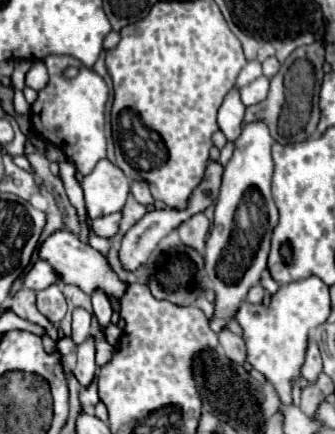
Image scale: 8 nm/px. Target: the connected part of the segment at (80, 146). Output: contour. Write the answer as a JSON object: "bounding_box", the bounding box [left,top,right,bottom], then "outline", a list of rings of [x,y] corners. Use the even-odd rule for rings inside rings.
{"bounding_box":[31,56,107,176],"outline":[[[49,56],[45,58],[45,66],[49,70],[49,84],[39,90],[35,104],[31,104],[31,124],[33,130],[49,144],[61,148],[67,158],[77,166],[77,170],[85,176],[95,164],[106,157],[107,141],[105,137],[105,105],[107,103],[107,84],[99,74],[81,66],[71,56]],[[67,66],[79,66],[79,74],[75,78],[65,76]]]}

